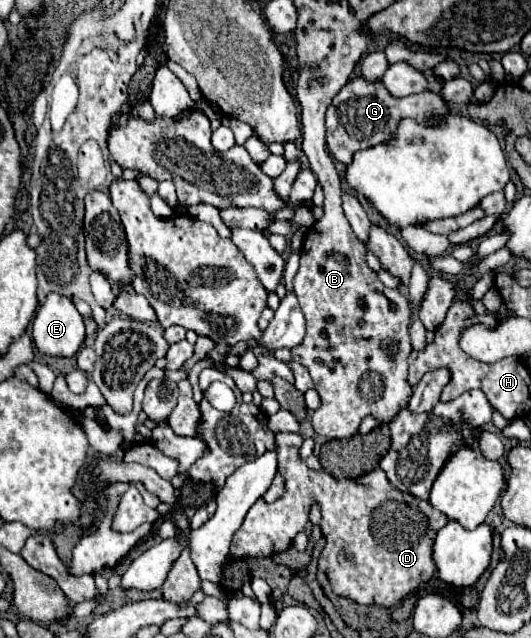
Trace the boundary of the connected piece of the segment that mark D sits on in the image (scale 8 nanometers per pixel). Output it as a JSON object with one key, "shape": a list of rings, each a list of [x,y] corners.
{"shape":[[[298,435],[298,443],[276,443],[277,469],[284,475],[286,493],[264,507],[259,507],[259,502],[250,507],[244,523],[234,533],[230,555],[266,557],[288,549],[296,533],[304,530],[310,505],[318,501],[322,515],[320,528],[326,537],[318,569],[326,571],[332,591],[364,605],[398,607],[408,593],[436,575],[432,559],[434,539],[448,523],[448,517],[432,507],[430,501],[398,491],[380,467],[358,479],[342,481],[324,471],[312,471],[298,457],[302,441]]]}

